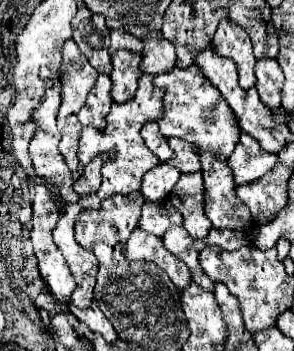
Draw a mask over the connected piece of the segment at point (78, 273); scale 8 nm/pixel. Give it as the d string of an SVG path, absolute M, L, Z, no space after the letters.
M59 220L57 228L53 230L53 242L63 252L71 274L75 276L77 288L71 296L71 304L79 308L87 308L93 302L93 288L99 270L99 262L91 250L85 250L71 238L71 222L73 220Z

